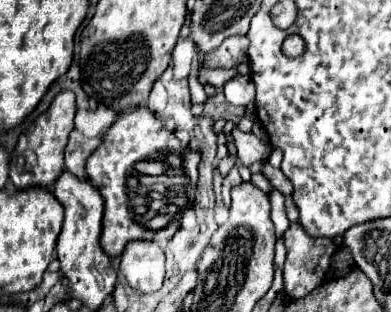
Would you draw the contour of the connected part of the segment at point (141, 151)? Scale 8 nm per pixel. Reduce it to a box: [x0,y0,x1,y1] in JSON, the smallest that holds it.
[87,106,185,258]

